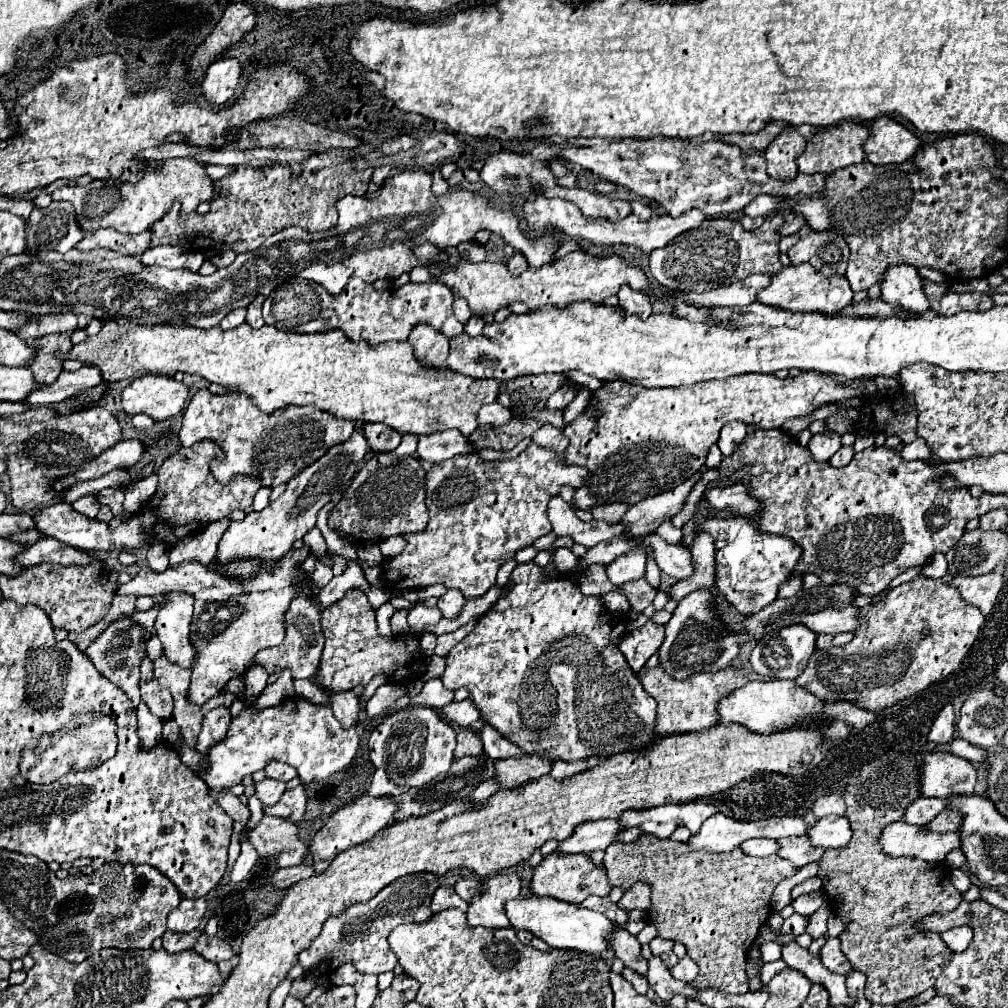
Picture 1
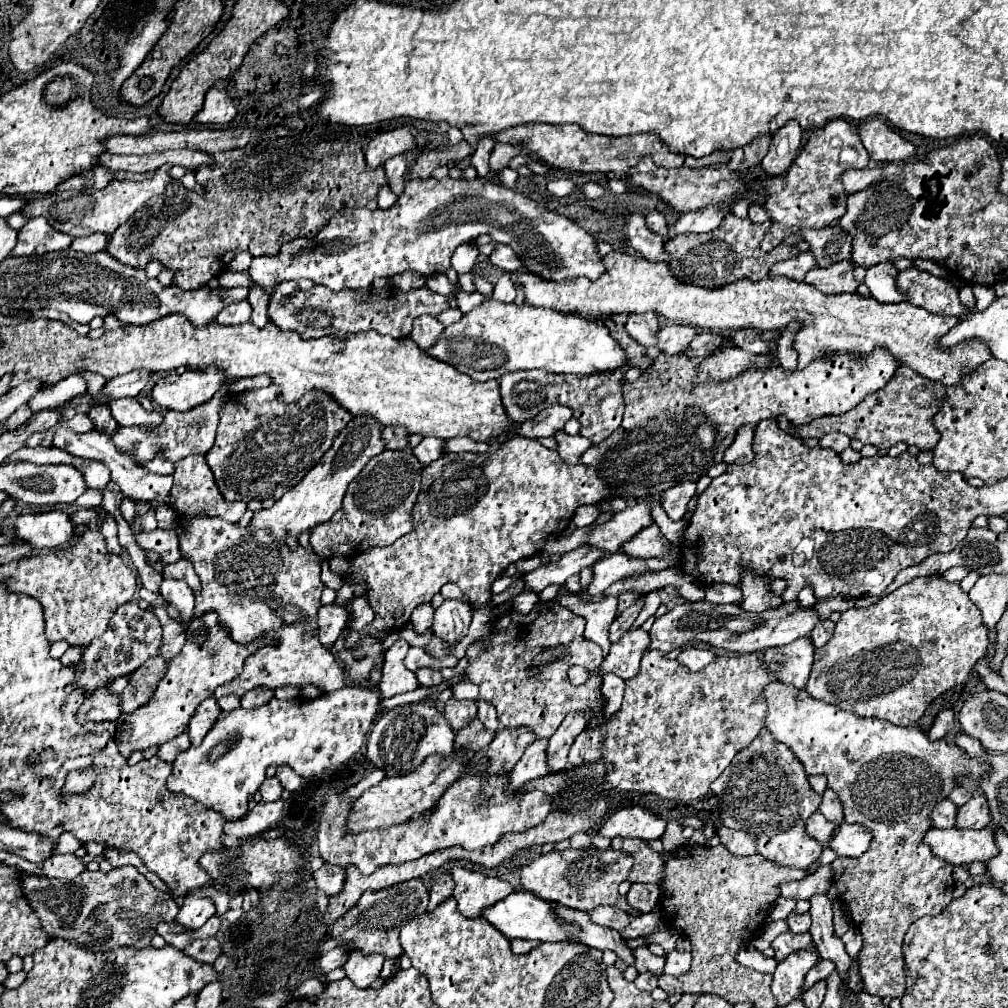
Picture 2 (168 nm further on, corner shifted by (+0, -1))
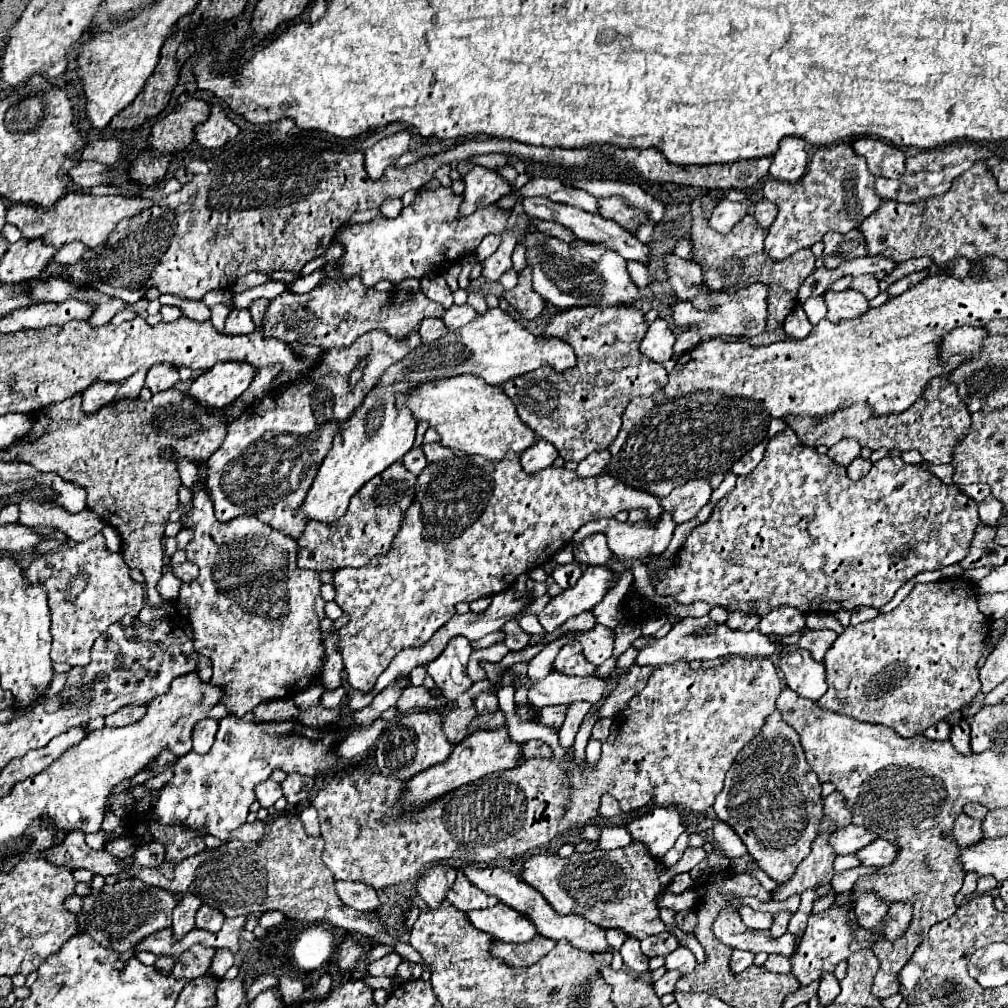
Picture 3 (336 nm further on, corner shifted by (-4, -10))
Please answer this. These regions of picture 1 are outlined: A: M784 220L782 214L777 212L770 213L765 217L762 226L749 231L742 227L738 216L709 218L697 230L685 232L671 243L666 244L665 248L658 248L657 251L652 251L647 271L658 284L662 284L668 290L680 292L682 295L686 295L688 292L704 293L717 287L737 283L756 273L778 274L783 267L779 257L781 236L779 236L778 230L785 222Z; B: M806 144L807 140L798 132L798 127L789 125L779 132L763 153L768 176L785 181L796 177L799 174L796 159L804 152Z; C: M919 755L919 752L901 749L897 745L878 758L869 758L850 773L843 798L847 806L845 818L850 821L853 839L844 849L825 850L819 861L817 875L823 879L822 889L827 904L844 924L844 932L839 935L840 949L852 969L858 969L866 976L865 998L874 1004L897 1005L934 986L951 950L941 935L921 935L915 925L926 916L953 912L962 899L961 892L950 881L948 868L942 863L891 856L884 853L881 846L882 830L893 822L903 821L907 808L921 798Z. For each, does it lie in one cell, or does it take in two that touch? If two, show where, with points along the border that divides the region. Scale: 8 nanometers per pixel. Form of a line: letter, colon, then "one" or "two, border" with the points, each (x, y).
A: one
B: one
C: one

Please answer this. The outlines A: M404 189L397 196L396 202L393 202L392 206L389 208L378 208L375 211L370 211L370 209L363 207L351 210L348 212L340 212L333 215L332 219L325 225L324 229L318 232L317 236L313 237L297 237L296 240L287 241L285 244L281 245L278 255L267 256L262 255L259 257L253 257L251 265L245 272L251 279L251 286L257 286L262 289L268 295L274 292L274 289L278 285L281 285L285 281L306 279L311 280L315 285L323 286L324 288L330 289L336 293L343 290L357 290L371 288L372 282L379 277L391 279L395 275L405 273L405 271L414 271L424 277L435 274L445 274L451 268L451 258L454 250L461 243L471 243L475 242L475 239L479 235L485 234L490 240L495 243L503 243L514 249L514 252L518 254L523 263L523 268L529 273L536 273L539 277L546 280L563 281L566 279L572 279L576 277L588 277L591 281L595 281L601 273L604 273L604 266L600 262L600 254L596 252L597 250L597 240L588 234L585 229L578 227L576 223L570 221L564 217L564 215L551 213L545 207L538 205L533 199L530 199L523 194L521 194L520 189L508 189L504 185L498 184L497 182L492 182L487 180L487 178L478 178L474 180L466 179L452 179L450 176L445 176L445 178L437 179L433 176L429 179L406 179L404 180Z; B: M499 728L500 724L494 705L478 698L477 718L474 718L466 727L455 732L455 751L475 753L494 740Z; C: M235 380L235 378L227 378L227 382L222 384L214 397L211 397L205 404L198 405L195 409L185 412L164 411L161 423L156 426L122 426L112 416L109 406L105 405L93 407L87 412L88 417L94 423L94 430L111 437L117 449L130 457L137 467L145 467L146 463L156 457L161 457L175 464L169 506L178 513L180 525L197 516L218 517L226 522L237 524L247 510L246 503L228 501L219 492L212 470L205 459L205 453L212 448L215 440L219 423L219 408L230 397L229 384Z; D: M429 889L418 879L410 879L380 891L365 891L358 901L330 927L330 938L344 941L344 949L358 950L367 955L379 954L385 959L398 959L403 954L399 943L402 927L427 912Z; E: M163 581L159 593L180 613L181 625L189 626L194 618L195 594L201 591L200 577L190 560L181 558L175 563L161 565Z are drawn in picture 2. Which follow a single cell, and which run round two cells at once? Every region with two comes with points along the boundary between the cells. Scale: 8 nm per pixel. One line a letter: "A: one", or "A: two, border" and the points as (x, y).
A: one
B: two, border (476, 718), (487, 729), (495, 733)
C: two, border (204, 454), (188, 454), (175, 464)
D: one
E: two, border (163, 578), (182, 579), (195, 593)

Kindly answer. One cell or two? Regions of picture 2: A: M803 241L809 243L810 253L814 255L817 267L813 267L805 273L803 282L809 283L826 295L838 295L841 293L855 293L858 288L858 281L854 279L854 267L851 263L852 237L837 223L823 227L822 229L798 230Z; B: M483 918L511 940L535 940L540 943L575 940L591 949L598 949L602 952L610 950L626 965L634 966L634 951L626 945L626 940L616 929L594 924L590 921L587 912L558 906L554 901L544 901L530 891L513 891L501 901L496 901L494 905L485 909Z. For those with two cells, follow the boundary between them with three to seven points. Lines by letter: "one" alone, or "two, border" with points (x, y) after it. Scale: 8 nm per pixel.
A: two, border (850, 260), (837, 260), (826, 267), (817, 266)
B: two, border (559, 906), (556, 913), (578, 926), (578, 932), (573, 939)

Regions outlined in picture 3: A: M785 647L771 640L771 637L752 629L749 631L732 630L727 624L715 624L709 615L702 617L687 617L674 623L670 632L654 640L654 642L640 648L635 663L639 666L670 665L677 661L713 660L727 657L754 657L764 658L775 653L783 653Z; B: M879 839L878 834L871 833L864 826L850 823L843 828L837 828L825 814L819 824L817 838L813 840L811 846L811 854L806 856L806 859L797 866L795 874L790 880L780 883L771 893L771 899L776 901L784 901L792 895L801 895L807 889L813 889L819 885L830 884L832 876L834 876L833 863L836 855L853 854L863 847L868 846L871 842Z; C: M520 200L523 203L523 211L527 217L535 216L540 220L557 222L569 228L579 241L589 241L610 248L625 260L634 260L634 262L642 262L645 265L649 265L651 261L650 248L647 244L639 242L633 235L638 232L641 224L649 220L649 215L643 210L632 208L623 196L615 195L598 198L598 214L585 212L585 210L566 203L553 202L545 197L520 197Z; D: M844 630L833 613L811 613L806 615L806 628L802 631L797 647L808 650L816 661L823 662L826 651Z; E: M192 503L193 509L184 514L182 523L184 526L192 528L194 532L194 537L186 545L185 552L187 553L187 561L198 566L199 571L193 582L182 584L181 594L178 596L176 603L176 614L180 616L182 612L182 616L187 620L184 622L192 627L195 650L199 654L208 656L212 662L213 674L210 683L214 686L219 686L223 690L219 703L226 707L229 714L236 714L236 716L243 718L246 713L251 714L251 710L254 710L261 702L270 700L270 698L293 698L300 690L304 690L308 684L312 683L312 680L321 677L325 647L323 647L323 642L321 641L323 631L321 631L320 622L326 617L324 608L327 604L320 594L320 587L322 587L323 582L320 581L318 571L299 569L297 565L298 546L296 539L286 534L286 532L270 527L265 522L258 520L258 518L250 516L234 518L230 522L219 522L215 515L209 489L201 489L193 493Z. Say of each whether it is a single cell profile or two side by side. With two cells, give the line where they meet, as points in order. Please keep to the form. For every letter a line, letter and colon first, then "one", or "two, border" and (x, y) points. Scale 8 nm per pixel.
A: one
B: two, border (837, 828), (830, 835), (828, 841), (836, 854)
C: two, border (598, 213), (605, 219), (612, 219), (632, 235)
D: two, border (806, 627), (828, 628), (837, 635)
E: one

